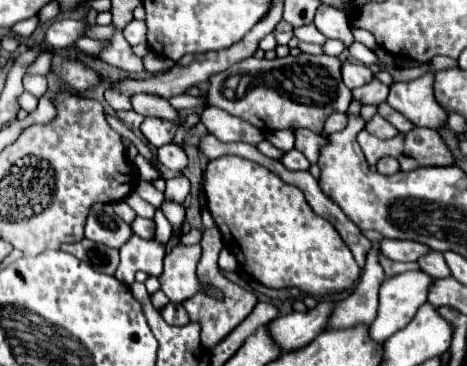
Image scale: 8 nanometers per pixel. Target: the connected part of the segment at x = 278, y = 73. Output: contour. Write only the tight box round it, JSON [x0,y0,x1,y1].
[207,56,351,132]

